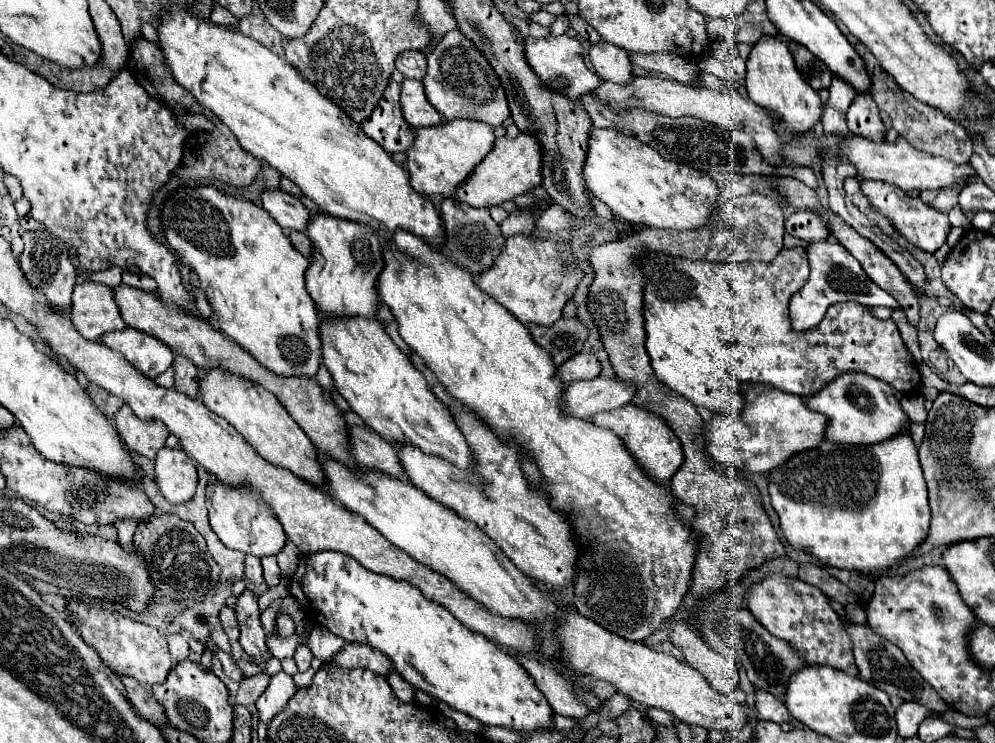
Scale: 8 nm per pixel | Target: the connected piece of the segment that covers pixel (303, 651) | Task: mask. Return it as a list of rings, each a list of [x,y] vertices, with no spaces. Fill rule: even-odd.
[[[306,641],[298,645],[298,649],[296,649],[296,653],[294,653],[294,661],[296,661],[296,665],[298,665],[298,671],[306,671],[306,669],[310,667],[312,653],[310,653],[310,649],[306,647]]]

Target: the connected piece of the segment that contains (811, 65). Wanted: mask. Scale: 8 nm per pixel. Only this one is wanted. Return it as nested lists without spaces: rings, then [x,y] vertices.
[[[790,41],[788,47],[790,47],[790,53],[794,55],[794,61],[796,61],[798,71],[802,73],[802,77],[804,77],[816,91],[830,87],[830,83],[832,83],[832,73],[830,73],[830,69],[828,69],[818,57],[814,57],[806,47],[802,47],[802,45],[794,43],[794,41]]]

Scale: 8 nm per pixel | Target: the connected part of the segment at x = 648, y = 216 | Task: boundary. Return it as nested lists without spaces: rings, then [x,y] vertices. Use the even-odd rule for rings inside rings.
[[[592,129],[588,141],[588,157],[584,163],[584,179],[586,187],[594,193],[594,197],[606,203],[614,211],[614,215],[640,227],[658,227],[676,231],[706,227],[710,223],[712,213],[718,209],[722,197],[722,189],[706,173],[676,161],[668,161],[656,149],[612,129]]]

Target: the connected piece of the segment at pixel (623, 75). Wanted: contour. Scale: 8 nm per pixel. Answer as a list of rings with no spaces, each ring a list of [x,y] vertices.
[[[608,41],[592,43],[590,61],[604,81],[626,85],[632,79],[632,63],[628,59],[628,51],[620,49],[618,45],[612,45]]]

